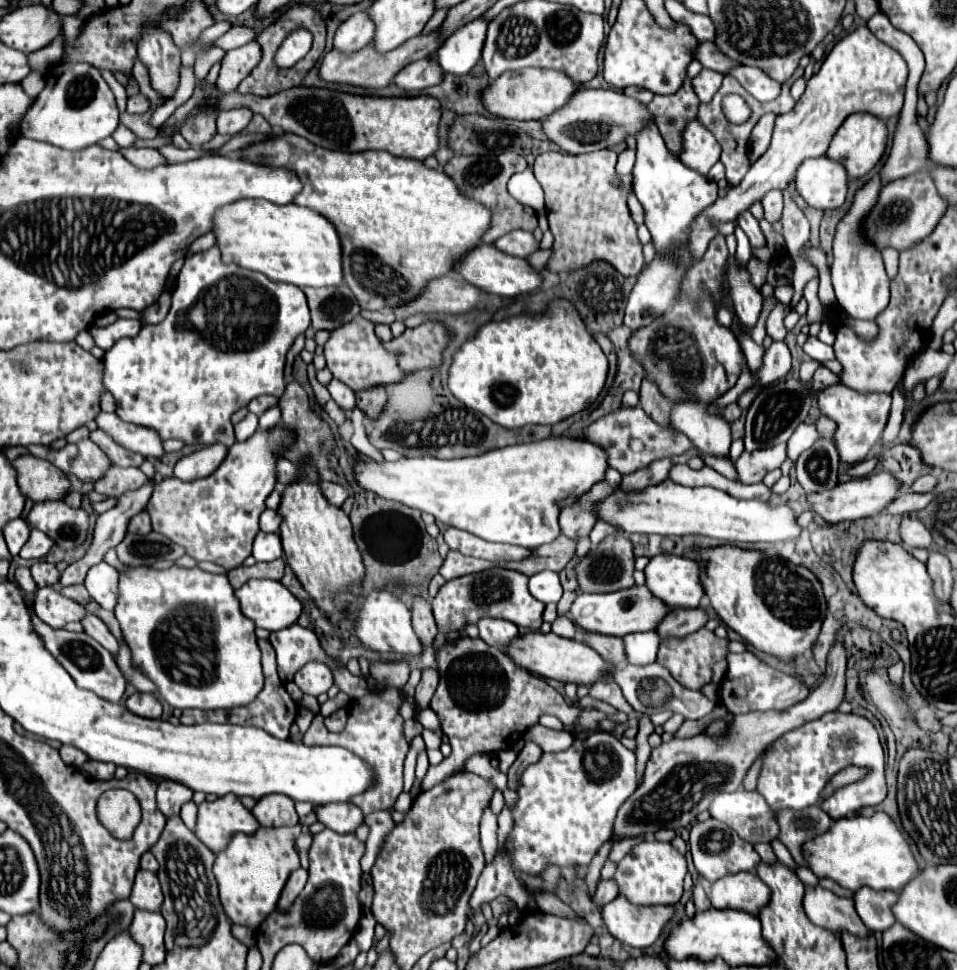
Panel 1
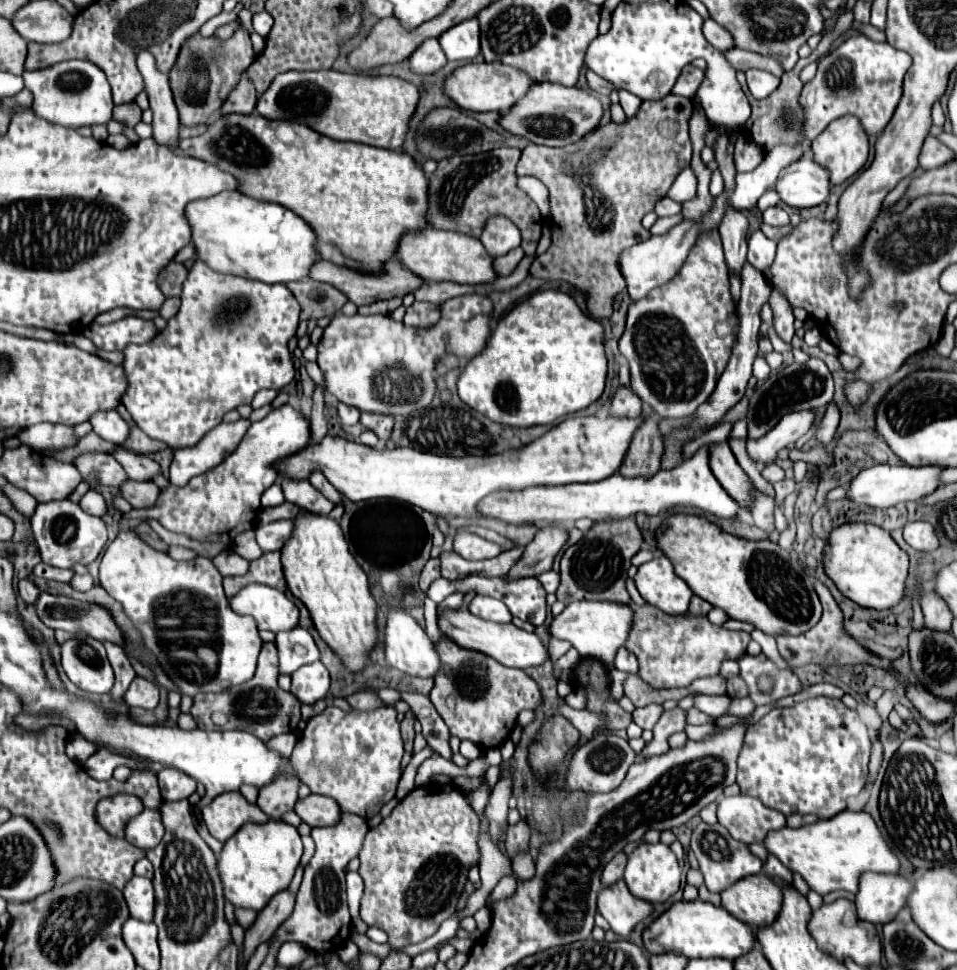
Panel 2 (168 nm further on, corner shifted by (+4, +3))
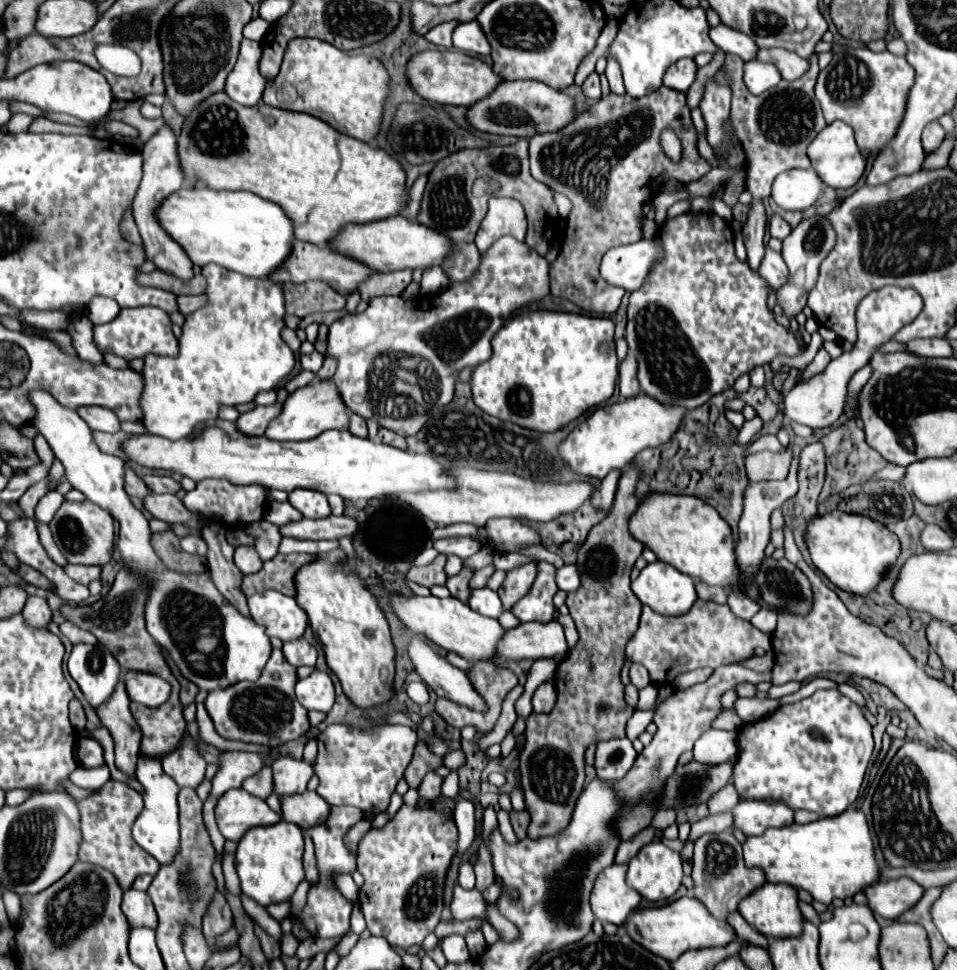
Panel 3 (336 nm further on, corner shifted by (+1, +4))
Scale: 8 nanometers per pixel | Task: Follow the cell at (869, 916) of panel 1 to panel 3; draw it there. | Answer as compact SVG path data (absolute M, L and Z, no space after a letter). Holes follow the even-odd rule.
M908 877L882 881L866 887L868 907L880 913L884 919L898 919L924 895L924 887Z

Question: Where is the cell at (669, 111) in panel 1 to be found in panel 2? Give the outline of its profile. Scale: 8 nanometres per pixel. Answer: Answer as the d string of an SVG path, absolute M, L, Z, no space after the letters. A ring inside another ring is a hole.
M669 94L661 100L643 102L635 118L625 124L599 126L587 134L581 142L565 148L549 148L529 144L517 164L519 176L535 176L549 190L551 222L553 222L553 240L545 254L537 256L531 264L529 274L543 280L563 280L575 288L589 294L589 312L595 318L611 316L613 296L625 288L625 278L617 266L621 250L645 242L651 234L641 226L641 218L653 210L653 204L667 196L669 186L677 174L691 162L691 138L689 138L689 120L693 114L693 104L689 98Z

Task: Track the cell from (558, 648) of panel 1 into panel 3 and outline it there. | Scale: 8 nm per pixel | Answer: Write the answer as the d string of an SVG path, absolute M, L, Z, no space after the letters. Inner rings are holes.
M398 591L390 593L388 603L394 611L394 615L404 623L406 629L410 629L416 635L426 637L430 643L454 651L460 657L468 661L492 661L496 655L496 645L498 639L504 635L504 627L500 627L498 619L484 617L476 611L472 611L466 603L458 601L456 597L446 597L438 599L434 595L428 597L418 597L418 595L402 595Z

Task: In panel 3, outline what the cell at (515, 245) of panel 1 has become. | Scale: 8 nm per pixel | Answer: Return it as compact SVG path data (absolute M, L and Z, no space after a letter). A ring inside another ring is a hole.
M490 199L488 215L484 217L478 235L476 247L484 253L494 241L504 235L512 235L518 241L524 241L526 235L526 215L518 201L514 199Z

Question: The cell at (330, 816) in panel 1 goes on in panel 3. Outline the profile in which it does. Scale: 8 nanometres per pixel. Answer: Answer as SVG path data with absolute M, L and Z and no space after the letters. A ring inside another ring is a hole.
M316 791L296 793L296 797L280 797L280 801L282 819L296 823L302 829L324 823L330 815L330 805Z

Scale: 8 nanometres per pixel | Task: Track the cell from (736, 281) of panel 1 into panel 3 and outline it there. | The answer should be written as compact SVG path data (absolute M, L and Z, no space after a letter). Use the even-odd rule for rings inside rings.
M710 77L704 87L700 111L708 127L708 143L712 147L720 147L726 139L722 123L730 117L730 89L726 85L720 85L714 77Z

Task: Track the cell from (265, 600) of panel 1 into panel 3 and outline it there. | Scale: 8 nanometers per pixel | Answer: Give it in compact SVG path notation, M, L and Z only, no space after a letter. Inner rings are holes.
M264 591L248 597L248 607L258 625L266 627L268 637L290 641L304 635L308 625L306 613L300 609L296 599L280 591Z

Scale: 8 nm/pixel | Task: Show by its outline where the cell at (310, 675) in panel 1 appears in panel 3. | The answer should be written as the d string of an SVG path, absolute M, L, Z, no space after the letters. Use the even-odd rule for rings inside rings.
M316 669L310 677L300 679L296 683L296 697L304 709L328 713L334 705L334 685L330 675Z

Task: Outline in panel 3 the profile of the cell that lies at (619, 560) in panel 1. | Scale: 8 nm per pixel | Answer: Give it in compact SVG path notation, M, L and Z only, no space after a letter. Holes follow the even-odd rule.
M630 465L618 483L616 499L612 505L610 515L592 527L588 533L586 543L578 551L578 569L582 573L582 587L568 593L568 609L570 615L578 627L580 639L574 649L566 653L566 657L558 663L556 673L554 673L554 687L558 693L556 705L550 713L540 715L540 713L530 713L526 719L526 745L524 751L520 753L520 775L522 775L522 789L526 795L526 809L532 815L532 823L528 827L528 837L554 837L568 825L572 819L572 809L576 805L576 797L580 795L580 789L584 789L584 753L590 745L608 741L608 739L618 739L624 737L624 727L626 721L632 717L634 709L626 705L624 701L624 685L620 681L620 669L624 665L624 649L626 643L632 639L632 635L638 629L638 619L642 611L640 599L632 593L630 589L630 573L640 557L644 545L636 541L628 533L628 519L638 507L638 499L634 497L634 487L638 481L640 473L634 465Z

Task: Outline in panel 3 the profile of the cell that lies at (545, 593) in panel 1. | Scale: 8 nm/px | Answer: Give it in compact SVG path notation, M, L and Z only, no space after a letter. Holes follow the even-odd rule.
M564 565L562 569L558 569L556 581L562 591L576 591L580 587L580 573L576 565Z

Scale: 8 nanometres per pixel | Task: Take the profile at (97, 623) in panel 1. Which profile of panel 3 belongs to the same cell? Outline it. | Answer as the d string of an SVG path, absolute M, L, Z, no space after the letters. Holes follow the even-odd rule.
M120 681L112 699L98 709L98 717L114 737L116 767L128 777L136 779L136 761L140 757L140 729L128 705L130 705L130 699L128 699L126 687L124 687L124 681Z

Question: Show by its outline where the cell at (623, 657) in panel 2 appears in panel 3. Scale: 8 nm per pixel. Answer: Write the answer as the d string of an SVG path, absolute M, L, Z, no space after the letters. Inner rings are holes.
M634 663L634 665L630 667L630 681L632 681L632 685L634 685L634 687L638 687L638 689L644 689L644 687L650 683L648 671L646 671L642 665Z

